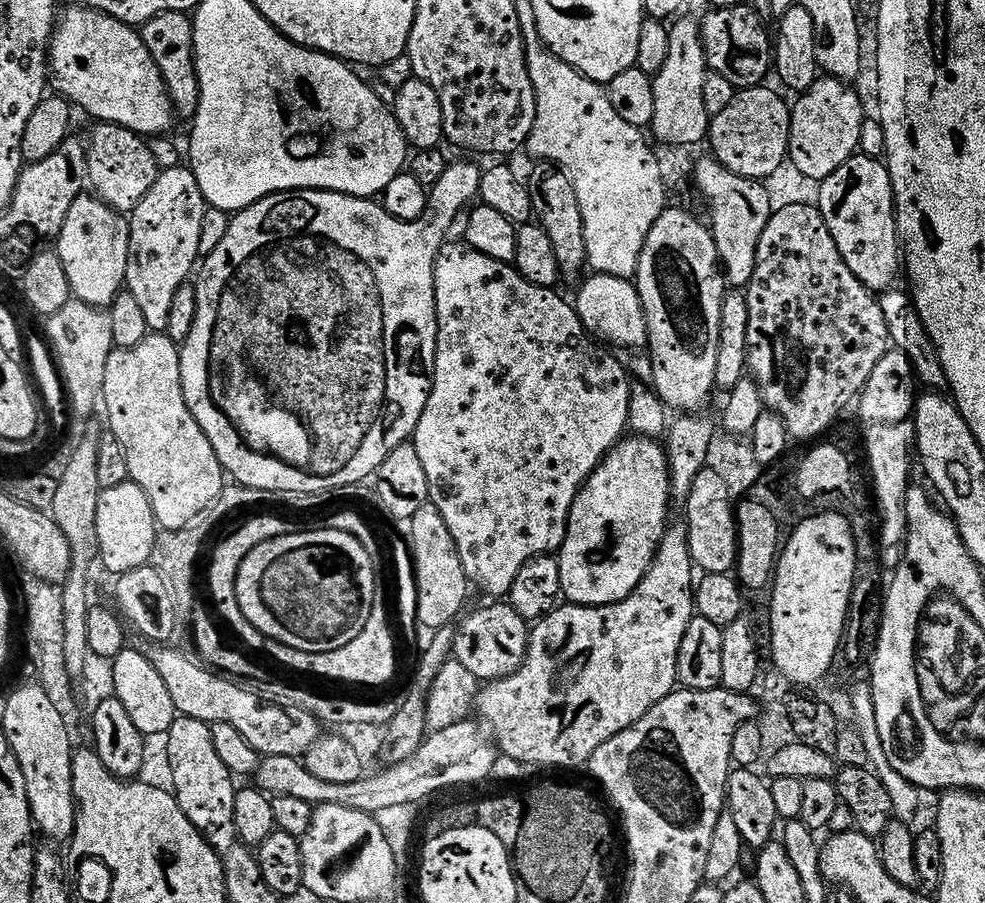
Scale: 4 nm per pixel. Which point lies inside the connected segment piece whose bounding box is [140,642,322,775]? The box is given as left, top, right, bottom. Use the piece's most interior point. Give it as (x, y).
(200, 694)

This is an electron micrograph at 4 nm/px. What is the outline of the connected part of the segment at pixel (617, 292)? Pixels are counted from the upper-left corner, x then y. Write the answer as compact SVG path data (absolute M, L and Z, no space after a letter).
M603 271L592 274L592 277L577 290L574 307L585 329L597 341L608 346L617 344L620 348L641 347L643 349L648 343L650 316L646 311L646 305L640 301L639 287L633 281L631 284L623 278L623 275Z

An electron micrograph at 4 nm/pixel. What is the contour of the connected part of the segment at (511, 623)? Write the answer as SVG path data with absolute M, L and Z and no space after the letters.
M492 602L489 608L476 612L464 624L454 640L454 658L474 676L477 682L505 680L524 665L528 654L530 624L508 602Z

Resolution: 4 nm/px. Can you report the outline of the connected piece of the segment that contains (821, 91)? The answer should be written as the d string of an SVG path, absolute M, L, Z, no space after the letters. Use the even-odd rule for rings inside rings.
M818 78L800 105L792 108L792 129L788 160L805 175L809 182L830 178L842 162L859 149L860 128L866 112L859 94L851 83L831 78Z

